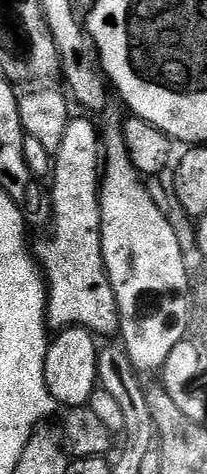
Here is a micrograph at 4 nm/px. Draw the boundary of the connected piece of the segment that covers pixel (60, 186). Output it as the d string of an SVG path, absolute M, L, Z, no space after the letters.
M71 117L66 122L59 151L52 155L53 179L54 188L49 188L48 198L54 235L48 236L39 245L38 251L36 247L36 262L44 276L46 285L46 317L49 326L54 329L106 327L108 334L117 336L119 334L118 306L102 256L102 207L98 203L100 194L100 133L90 120Z

